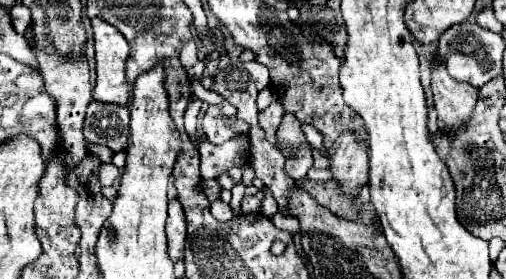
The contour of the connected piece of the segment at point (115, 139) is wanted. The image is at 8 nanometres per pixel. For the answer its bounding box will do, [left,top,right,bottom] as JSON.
[84,101,130,151]

